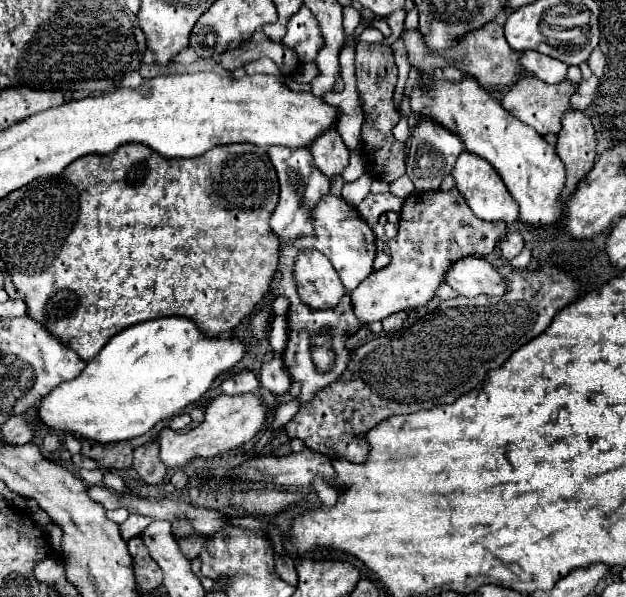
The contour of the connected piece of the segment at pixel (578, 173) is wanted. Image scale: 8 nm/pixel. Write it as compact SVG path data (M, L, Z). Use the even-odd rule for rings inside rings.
M570 110L562 118L562 130L556 142L556 154L566 166L568 182L562 200L570 200L580 180L594 168L596 162L596 134L590 118L584 112Z

